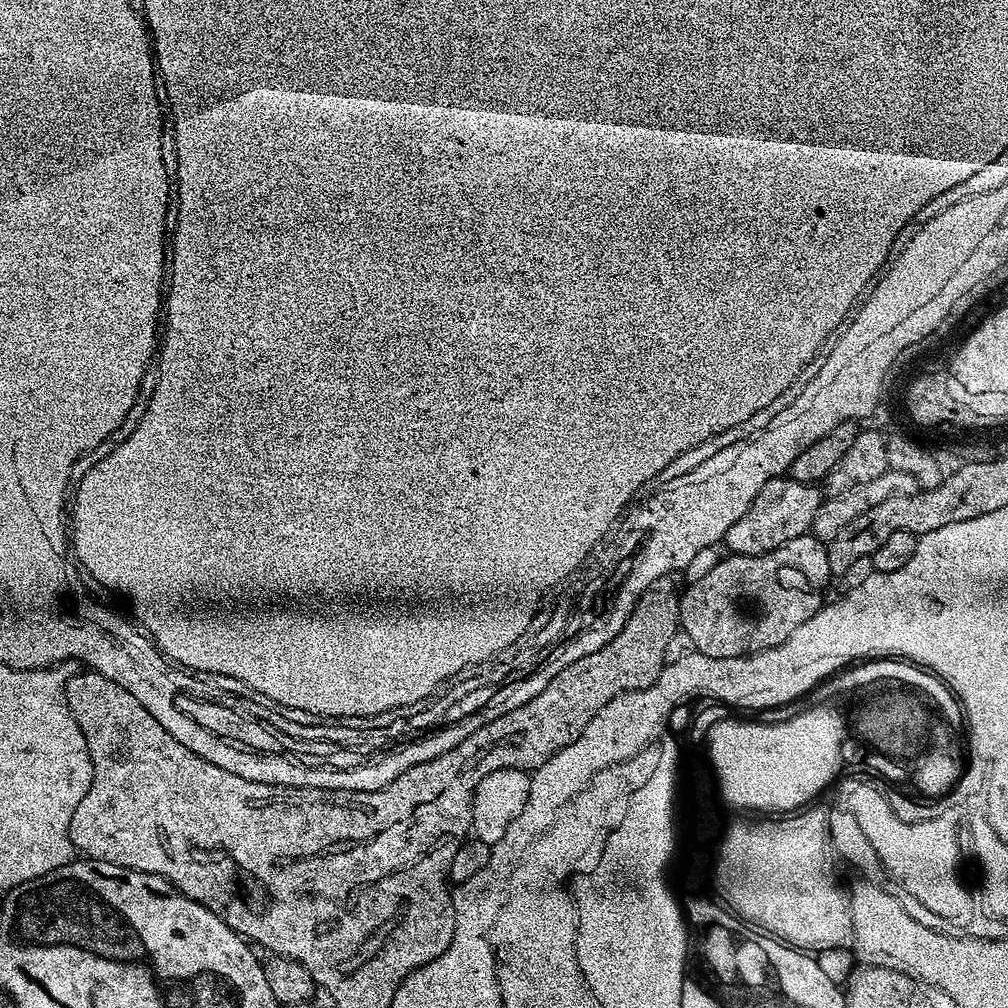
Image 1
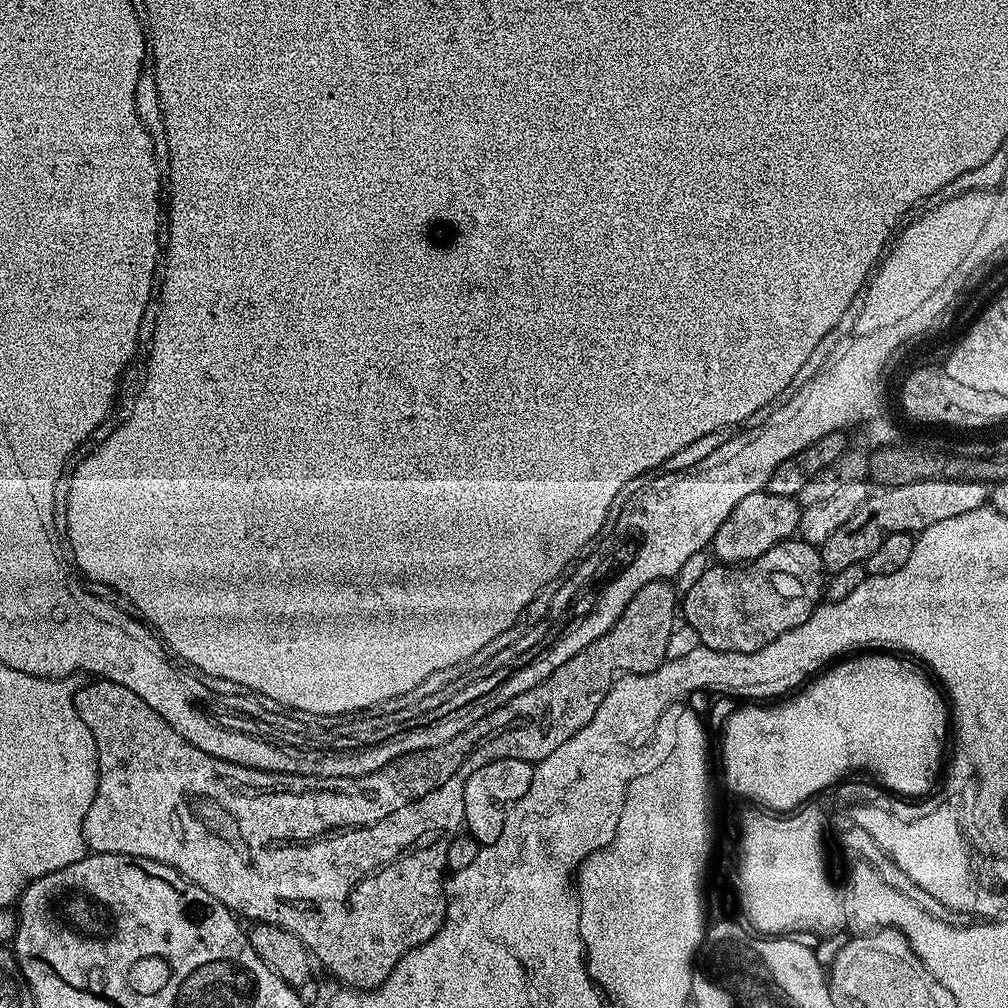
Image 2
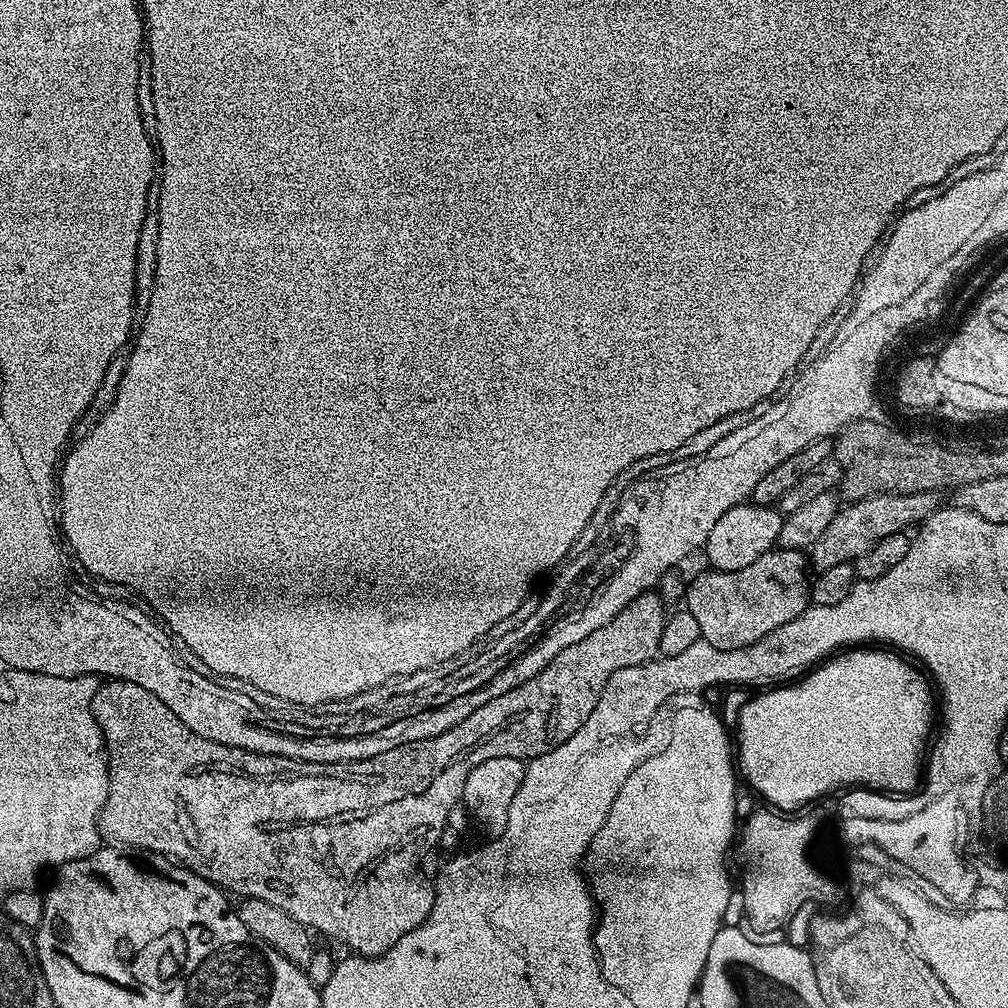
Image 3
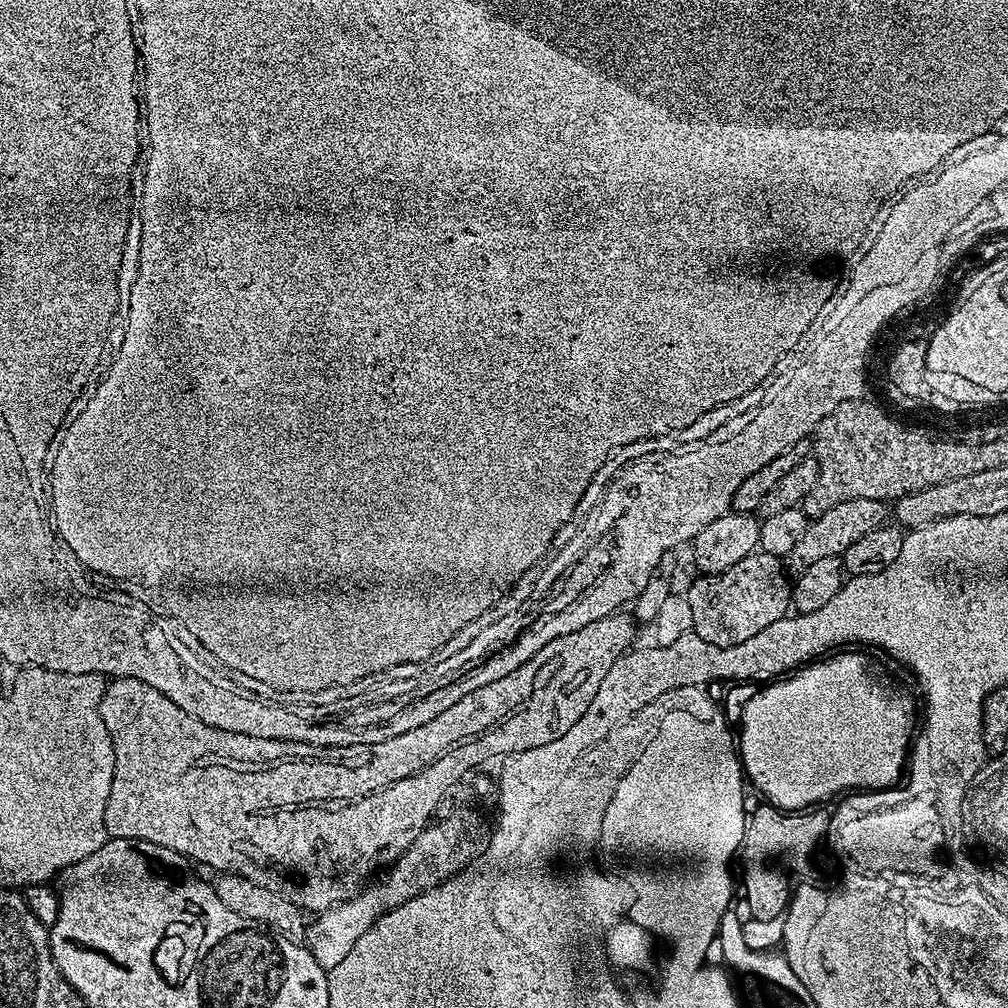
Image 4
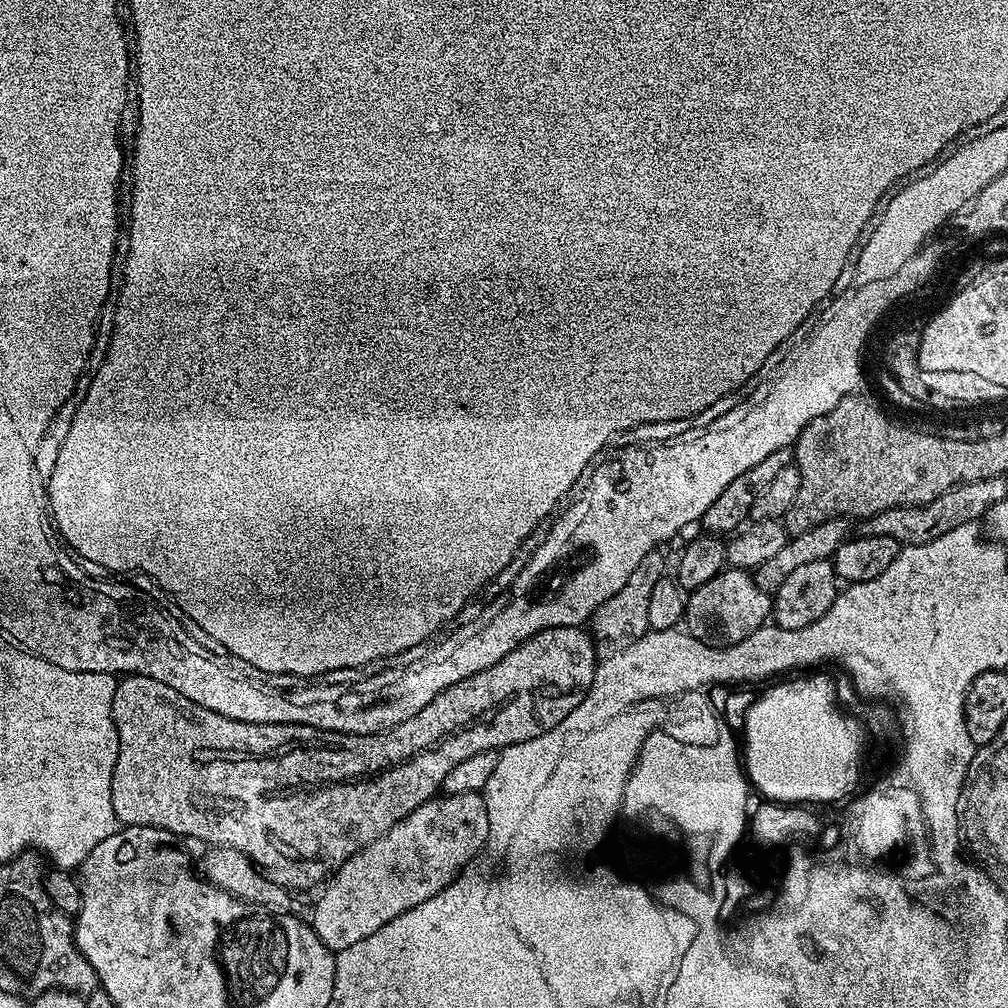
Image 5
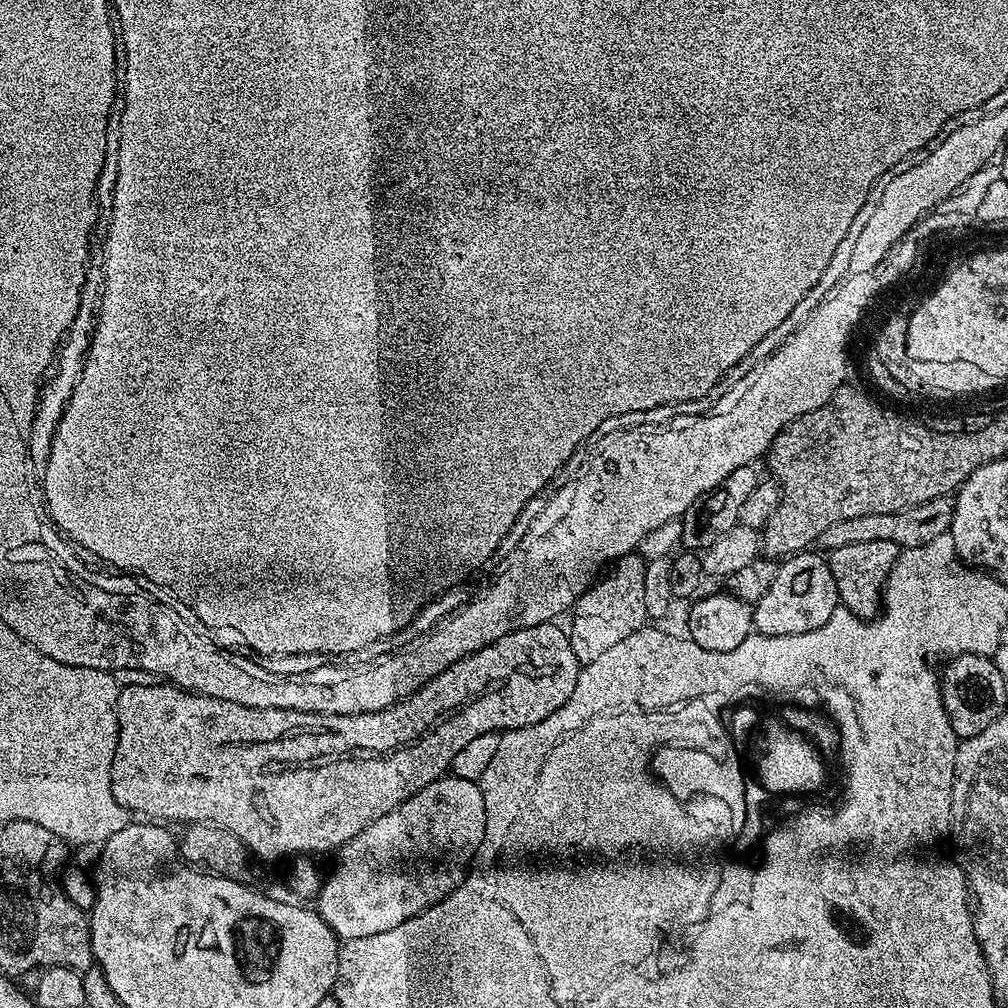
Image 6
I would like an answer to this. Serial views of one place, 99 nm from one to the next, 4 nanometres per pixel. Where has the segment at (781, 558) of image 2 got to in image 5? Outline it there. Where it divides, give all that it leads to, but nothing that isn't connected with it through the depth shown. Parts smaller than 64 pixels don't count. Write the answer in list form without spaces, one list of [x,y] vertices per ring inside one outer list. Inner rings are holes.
[[[728,566],[710,578],[710,582],[687,593],[683,623],[691,636],[711,648],[729,648],[769,623],[772,601],[769,592],[756,585],[755,575],[751,571]]]

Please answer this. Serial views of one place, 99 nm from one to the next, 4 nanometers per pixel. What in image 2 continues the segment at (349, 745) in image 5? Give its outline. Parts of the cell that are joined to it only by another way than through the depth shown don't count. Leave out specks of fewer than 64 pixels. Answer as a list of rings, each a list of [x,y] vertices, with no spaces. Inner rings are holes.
[[[668,580],[646,582],[646,586],[642,586],[642,590],[638,590],[634,594],[634,598],[630,598],[630,602],[626,606],[626,610],[622,610],[618,622],[614,622],[614,626],[610,626],[610,630],[606,634],[602,634],[602,638],[590,642],[590,646],[586,646],[578,654],[574,654],[574,658],[562,662],[562,666],[558,666],[558,670],[554,670],[554,674],[550,674],[545,680],[538,682],[538,686],[510,698],[510,702],[506,702],[498,710],[486,714],[481,720],[471,724],[462,734],[450,738],[445,744],[440,744],[437,748],[424,748],[421,752],[407,752],[405,756],[397,756],[392,763],[377,767],[375,772],[368,772],[365,776],[334,776],[331,774],[312,776],[313,774],[303,772],[267,772],[266,770],[216,758],[208,754],[206,750],[200,750],[198,746],[188,742],[174,726],[168,724],[166,718],[155,712],[142,698],[138,698],[138,694],[134,694],[134,690],[126,690],[126,686],[118,686],[118,682],[97,679],[92,682],[96,684],[90,685],[89,688],[88,685],[81,687],[74,697],[76,709],[82,718],[82,722],[86,722],[90,734],[94,734],[94,742],[100,758],[100,782],[94,802],[84,819],[84,840],[87,841],[92,852],[130,854],[138,858],[157,860],[170,865],[171,868],[176,868],[187,880],[192,880],[198,886],[202,886],[202,890],[206,890],[206,894],[214,894],[214,898],[218,898],[218,902],[225,904],[237,917],[243,918],[245,921],[248,919],[248,922],[276,924],[280,928],[285,928],[287,932],[294,933],[308,947],[309,953],[319,963],[321,960],[338,979],[344,980],[340,982],[345,985],[356,990],[379,988],[382,982],[386,982],[386,978],[392,973],[394,966],[398,966],[398,962],[407,952],[422,946],[430,938],[434,938],[434,934],[438,934],[438,930],[444,924],[444,915],[446,914],[444,886],[446,869],[448,868],[447,847],[450,846],[450,842],[453,842],[456,836],[461,834],[465,827],[463,788],[466,786],[467,779],[479,767],[486,766],[487,763],[494,762],[495,759],[516,758],[531,762],[541,760],[546,758],[546,754],[558,750],[558,746],[562,746],[562,742],[574,738],[574,734],[578,734],[578,730],[582,730],[582,726],[586,726],[590,722],[590,718],[594,718],[598,706],[602,706],[602,698],[606,698],[606,694],[617,676],[646,674],[658,670],[664,665],[665,660],[667,660],[666,646],[670,642],[671,632],[678,627],[676,616],[678,620],[677,589]],[[502,724],[504,724],[502,734],[488,740],[482,748],[478,748],[474,754],[470,754],[470,758],[466,758],[466,752],[472,748],[472,744],[478,738],[482,738],[484,734],[488,734],[490,730],[494,730]]]

